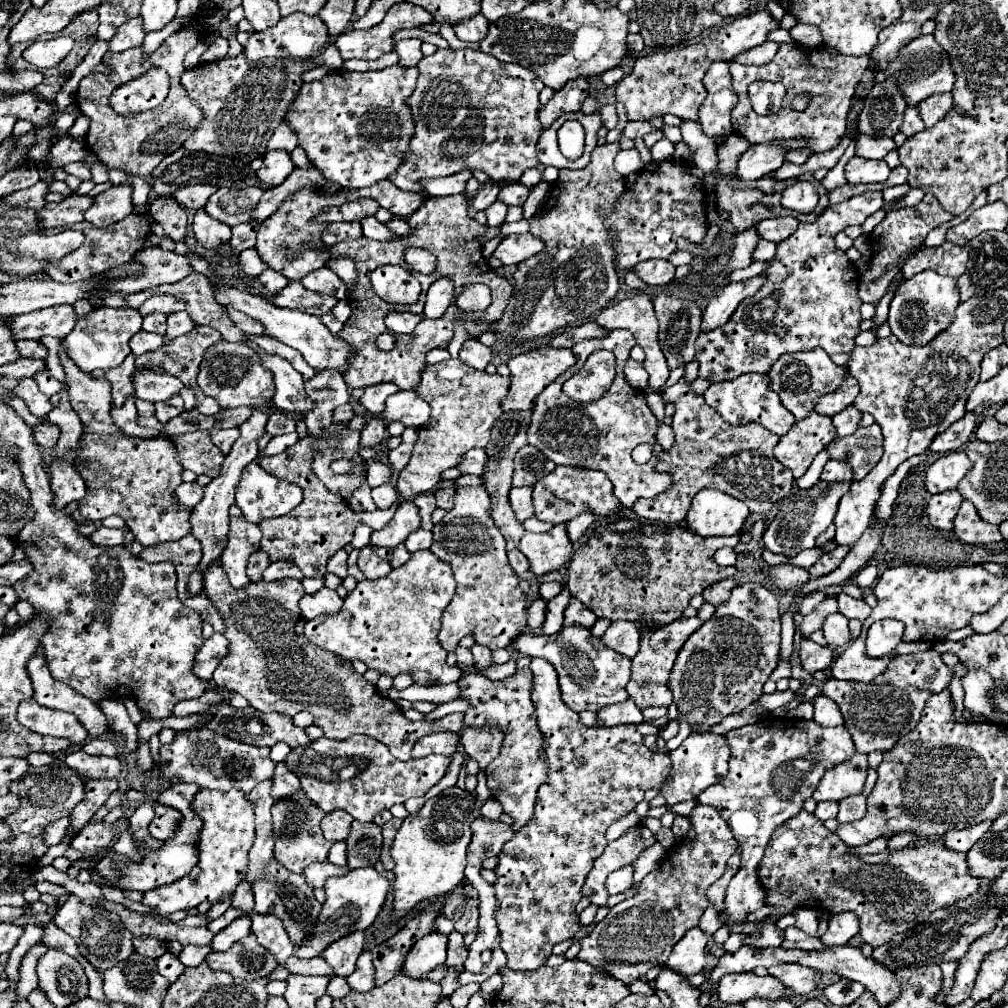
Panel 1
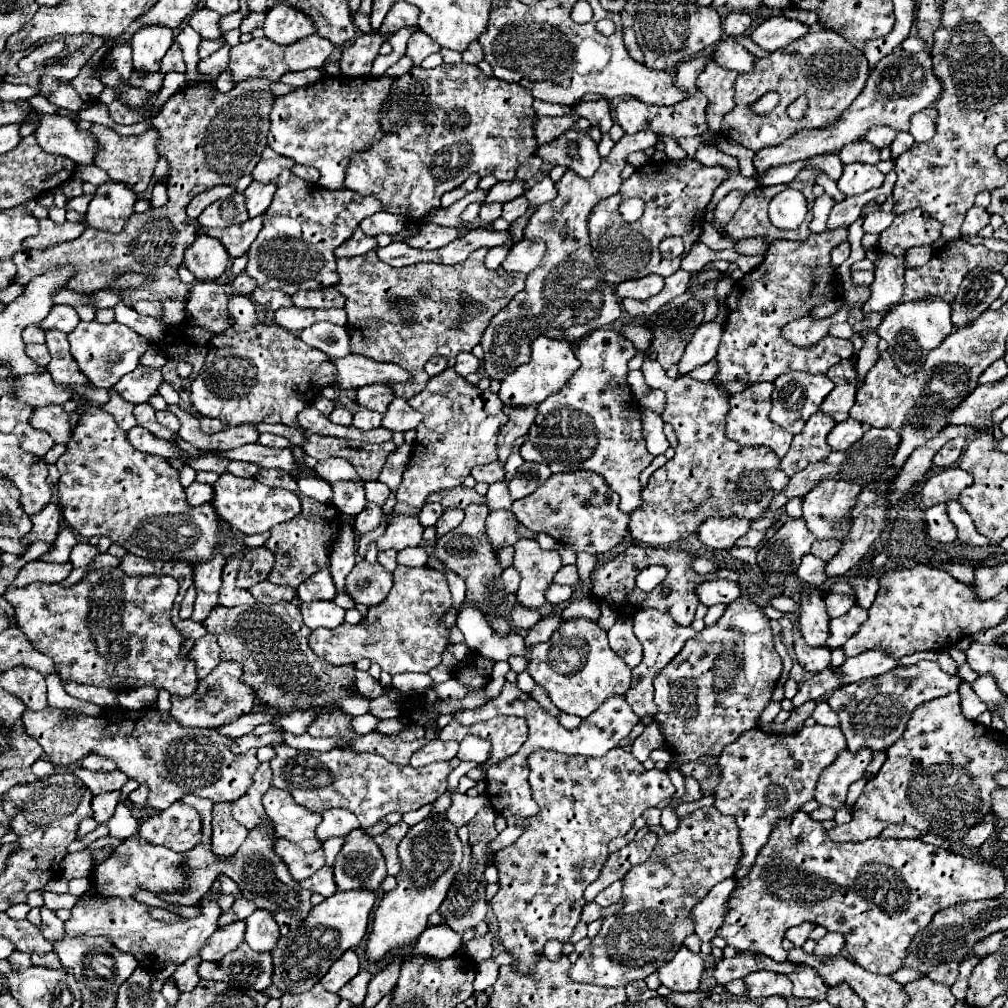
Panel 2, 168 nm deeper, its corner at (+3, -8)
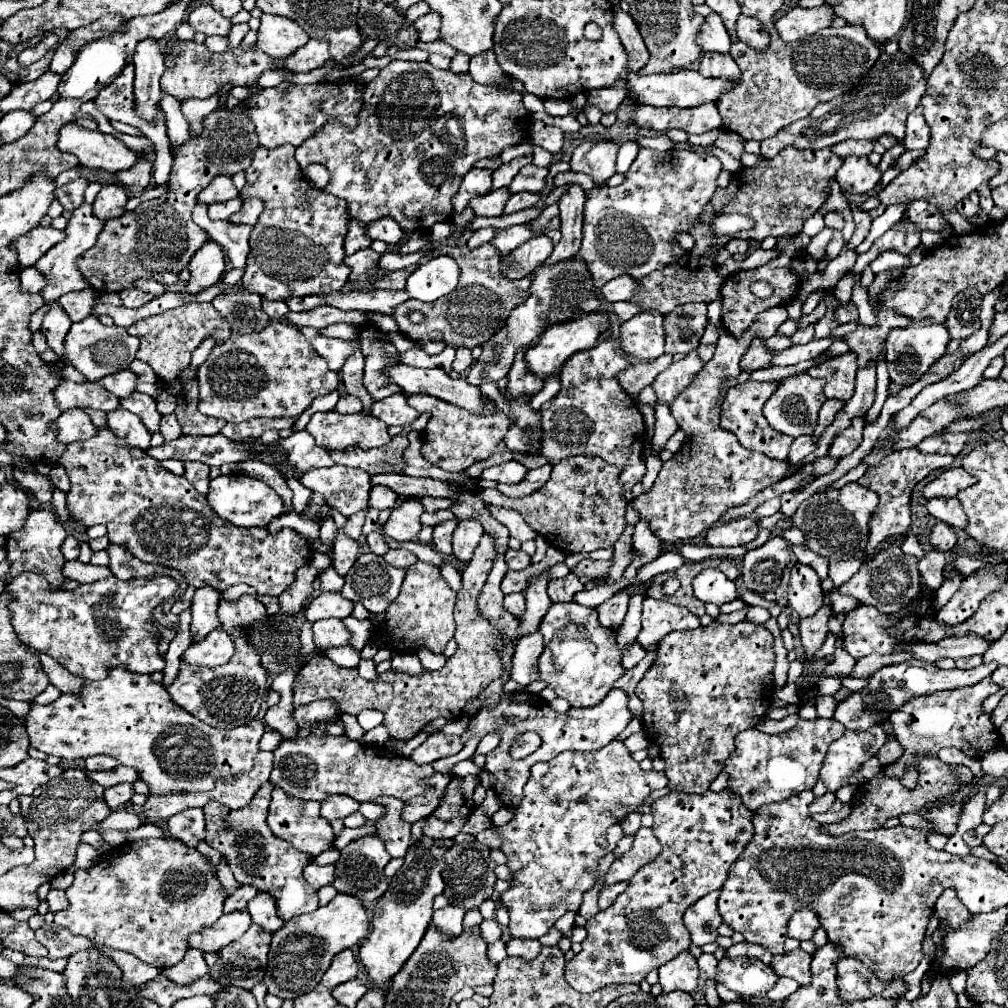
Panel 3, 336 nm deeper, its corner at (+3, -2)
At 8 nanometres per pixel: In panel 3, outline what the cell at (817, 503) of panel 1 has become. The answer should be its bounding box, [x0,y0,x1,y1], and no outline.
[743,535,791,593]

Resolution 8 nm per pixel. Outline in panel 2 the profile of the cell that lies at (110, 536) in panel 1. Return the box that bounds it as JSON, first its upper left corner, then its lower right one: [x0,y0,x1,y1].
[69,543,97,567]

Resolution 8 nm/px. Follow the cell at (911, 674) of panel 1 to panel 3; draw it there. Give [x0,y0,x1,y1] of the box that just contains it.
[833,659,997,731]

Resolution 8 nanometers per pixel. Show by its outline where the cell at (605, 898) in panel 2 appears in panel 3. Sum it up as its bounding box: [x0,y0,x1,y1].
[599,883,627,909]

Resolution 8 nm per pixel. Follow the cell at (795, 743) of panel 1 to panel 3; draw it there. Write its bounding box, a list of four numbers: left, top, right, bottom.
[723,717,843,811]

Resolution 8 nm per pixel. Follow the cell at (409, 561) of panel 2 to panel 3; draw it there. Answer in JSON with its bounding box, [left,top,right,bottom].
[383,549,417,569]

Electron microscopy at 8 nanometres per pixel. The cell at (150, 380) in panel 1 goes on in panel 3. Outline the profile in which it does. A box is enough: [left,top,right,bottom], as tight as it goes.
[101,369,137,399]

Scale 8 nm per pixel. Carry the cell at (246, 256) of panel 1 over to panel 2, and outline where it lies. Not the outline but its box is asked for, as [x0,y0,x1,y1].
[231,273,255,295]

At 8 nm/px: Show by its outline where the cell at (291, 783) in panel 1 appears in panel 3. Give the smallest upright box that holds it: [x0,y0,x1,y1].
[267,787,335,855]

